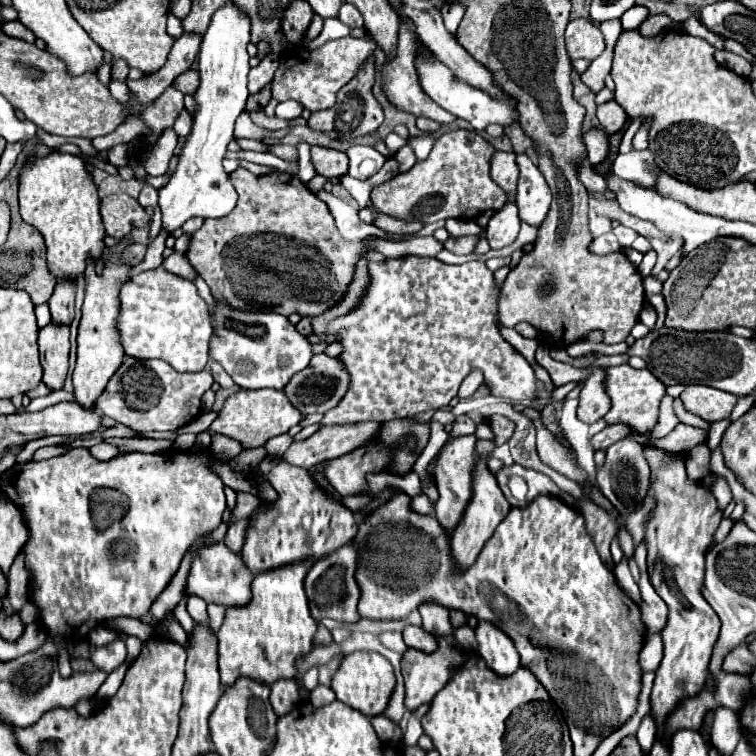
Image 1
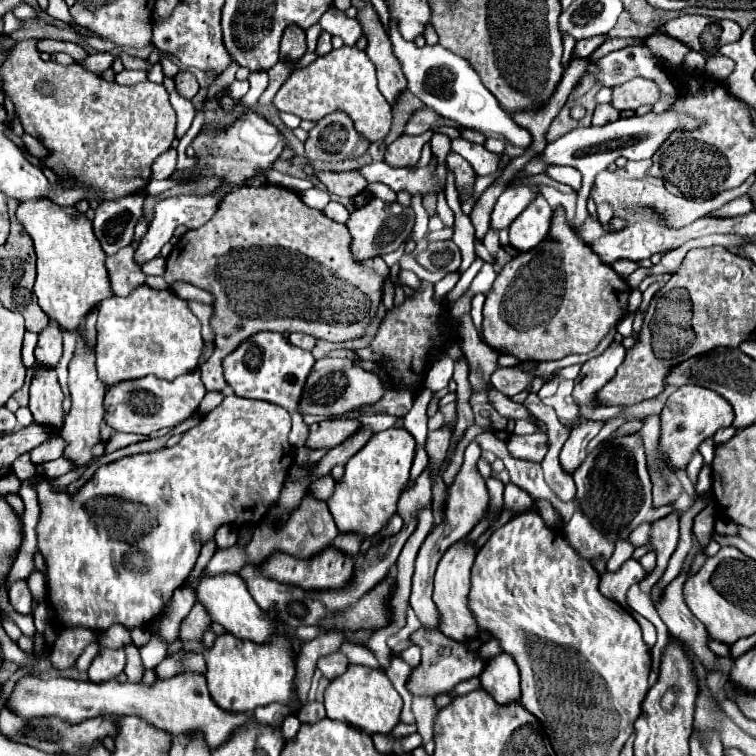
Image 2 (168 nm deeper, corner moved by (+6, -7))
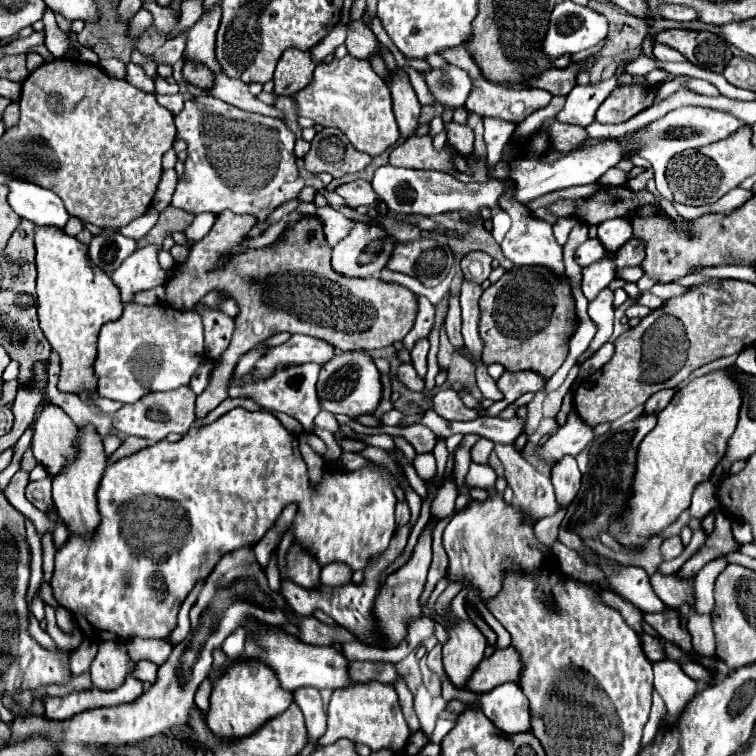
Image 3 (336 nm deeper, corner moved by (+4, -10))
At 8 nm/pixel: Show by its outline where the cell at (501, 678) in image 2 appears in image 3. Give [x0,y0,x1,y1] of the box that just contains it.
[456,682,532,736]

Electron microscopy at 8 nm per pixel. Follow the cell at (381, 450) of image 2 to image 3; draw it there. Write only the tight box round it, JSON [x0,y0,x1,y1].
[52,408,396,642]

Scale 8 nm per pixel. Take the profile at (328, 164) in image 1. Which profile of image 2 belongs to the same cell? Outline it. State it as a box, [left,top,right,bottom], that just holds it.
[314,171,368,197]

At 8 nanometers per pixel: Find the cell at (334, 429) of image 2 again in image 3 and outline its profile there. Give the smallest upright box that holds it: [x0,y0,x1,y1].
[314,412,338,432]

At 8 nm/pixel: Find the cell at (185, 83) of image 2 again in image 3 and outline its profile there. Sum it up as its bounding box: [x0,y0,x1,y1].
[182,60,214,90]

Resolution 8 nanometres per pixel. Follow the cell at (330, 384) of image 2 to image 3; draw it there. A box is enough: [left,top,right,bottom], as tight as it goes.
[318,352,382,416]

